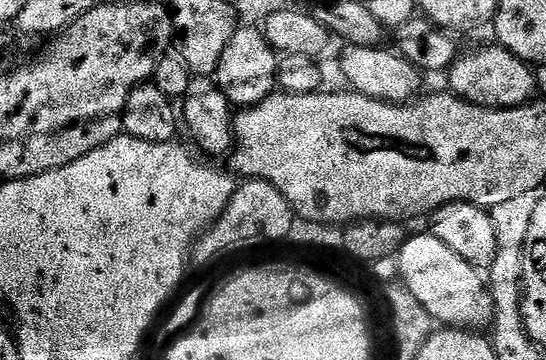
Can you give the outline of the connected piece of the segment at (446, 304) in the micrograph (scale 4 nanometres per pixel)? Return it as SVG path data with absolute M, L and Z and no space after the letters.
M430 233L405 238L404 247L398 256L400 275L405 287L418 297L418 302L430 313L437 324L448 329L484 329L493 322L494 306L492 293L485 276L471 267L454 249L446 249L438 237Z

